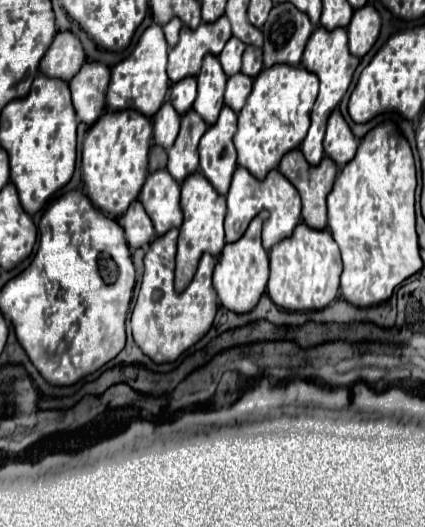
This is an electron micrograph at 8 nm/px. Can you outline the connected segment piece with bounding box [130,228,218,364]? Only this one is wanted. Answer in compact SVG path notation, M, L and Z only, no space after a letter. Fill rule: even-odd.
M172 228L164 236L158 236L150 244L150 250L144 256L146 270L144 270L140 294L138 294L138 300L132 310L132 318L130 318L134 342L156 364L174 362L184 350L194 346L210 330L216 310L218 310L218 296L212 286L212 270L214 270L216 258L212 258L210 254L206 254L200 260L198 272L196 272L194 280L190 282L190 286L180 294L174 290L178 236L179 229Z

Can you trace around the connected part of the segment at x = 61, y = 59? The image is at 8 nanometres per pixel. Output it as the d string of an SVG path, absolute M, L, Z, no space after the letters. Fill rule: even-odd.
M58 32L52 46L40 60L40 72L50 78L70 82L82 68L86 56L80 40L72 32Z

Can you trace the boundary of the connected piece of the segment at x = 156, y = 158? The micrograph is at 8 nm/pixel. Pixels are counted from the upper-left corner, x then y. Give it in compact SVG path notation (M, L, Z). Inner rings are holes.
M162 146L150 148L150 172L166 168L166 150Z

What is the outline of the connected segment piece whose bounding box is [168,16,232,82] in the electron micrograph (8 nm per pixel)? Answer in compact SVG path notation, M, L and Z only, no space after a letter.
M226 16L208 24L202 22L196 30L188 26L180 32L180 42L168 54L168 78L178 82L186 76L196 76L206 54L218 56L224 44L230 40L230 22Z

